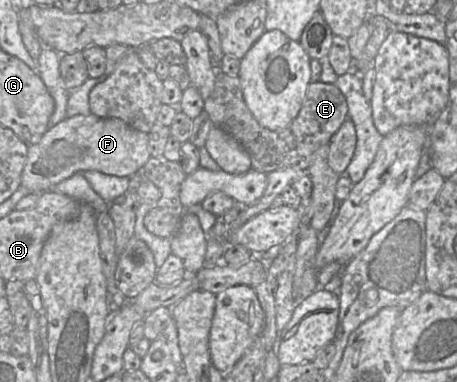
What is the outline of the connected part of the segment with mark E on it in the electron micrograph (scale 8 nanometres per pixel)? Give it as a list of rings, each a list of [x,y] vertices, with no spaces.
[[[220,71],[216,73],[214,89],[205,100],[203,111],[209,115],[214,126],[230,134],[244,148],[250,157],[251,169],[267,174],[285,168],[307,170],[316,150],[322,145],[328,144],[346,120],[348,107],[344,95],[334,84],[320,81],[310,82],[302,107],[294,121],[283,130],[273,131],[262,127],[253,117],[244,101],[239,78],[237,76],[228,76]]]

